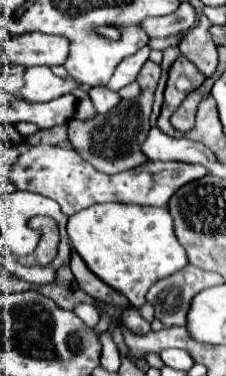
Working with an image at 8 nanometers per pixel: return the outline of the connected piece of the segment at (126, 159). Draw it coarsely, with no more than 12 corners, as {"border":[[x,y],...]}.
{"border":[[147,60],[139,98],[93,120],[71,120],[73,150],[105,174],[147,158],[153,92],[162,69]]}

